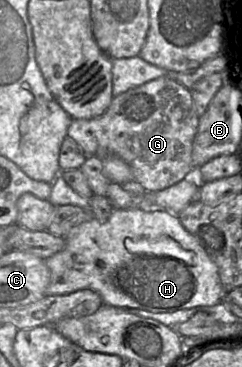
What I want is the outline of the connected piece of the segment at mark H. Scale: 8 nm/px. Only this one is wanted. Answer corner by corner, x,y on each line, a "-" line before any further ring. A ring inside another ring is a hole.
115,208
107,222
92,217
65,236
64,248
45,259
50,271
46,295
78,290
97,292
103,303
168,313
222,303
225,295
218,268
194,235
168,210

